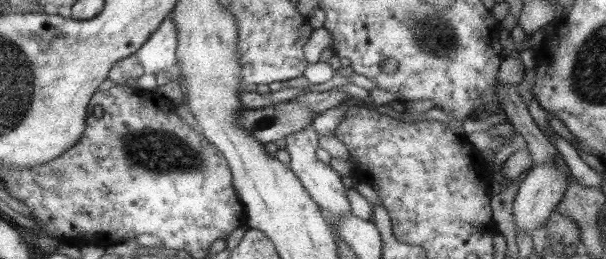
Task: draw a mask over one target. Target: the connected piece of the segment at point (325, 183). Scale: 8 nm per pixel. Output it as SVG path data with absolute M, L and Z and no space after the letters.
M312 124L303 131L295 134L289 134L285 137L286 147L290 156L291 171L299 177L303 183L307 193L313 198L313 201L320 207L320 209L335 216L347 216L350 213L351 204L347 199L346 186L343 185L341 175L337 173L331 165L323 163L317 159L315 150L319 148L319 136L313 129Z

